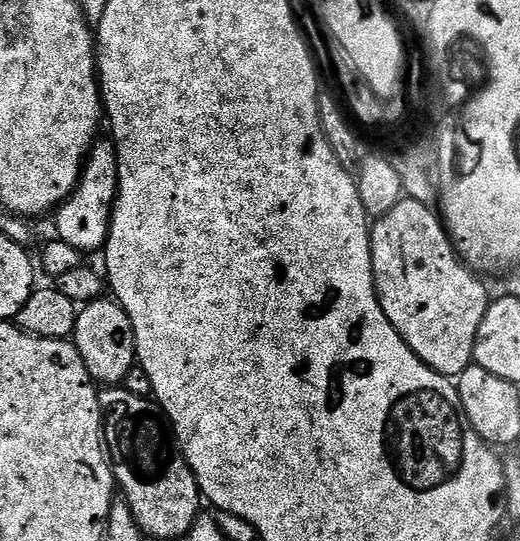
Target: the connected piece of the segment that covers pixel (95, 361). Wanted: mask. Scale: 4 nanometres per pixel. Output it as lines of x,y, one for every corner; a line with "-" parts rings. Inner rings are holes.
104,300
87,301
79,308
72,340
80,351
80,359
84,359
84,367
88,367
90,378
102,387
118,387
125,382
128,371
136,365
134,328
132,319
128,319
117,301

